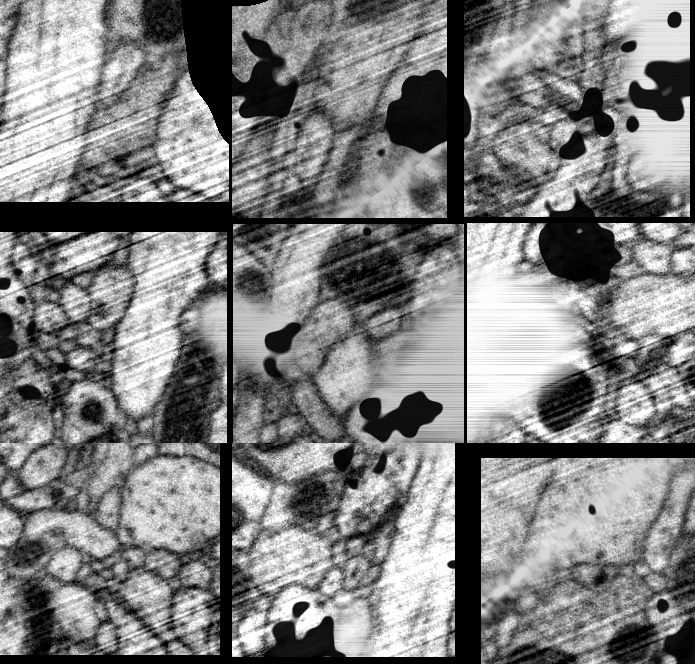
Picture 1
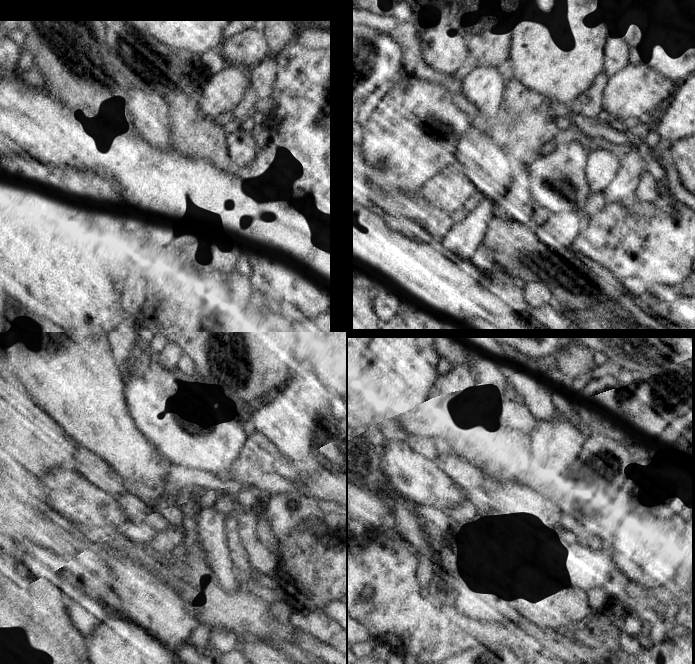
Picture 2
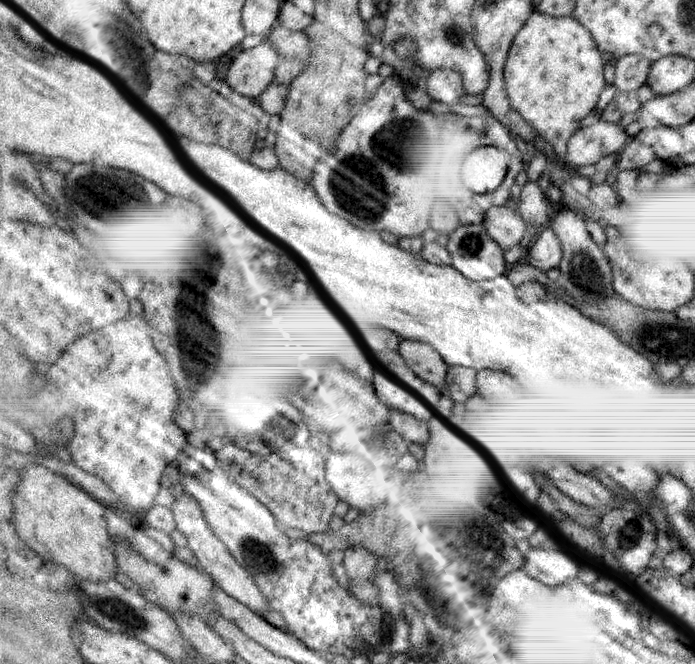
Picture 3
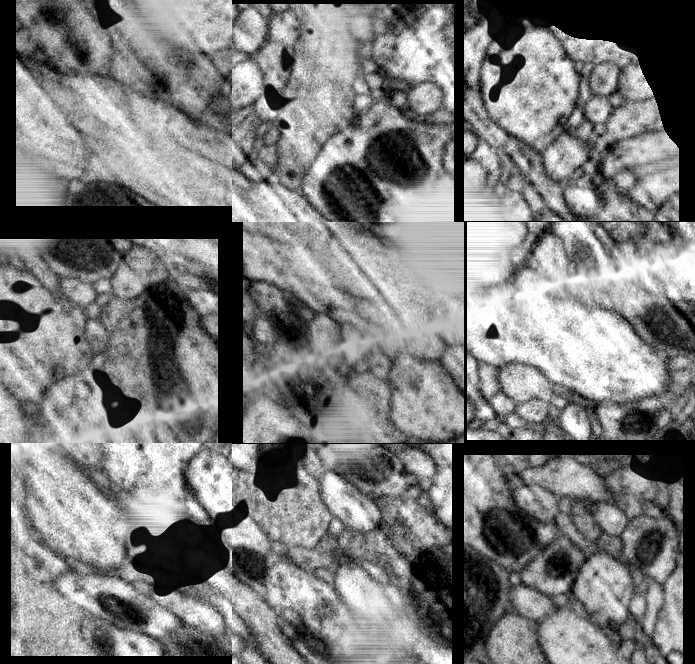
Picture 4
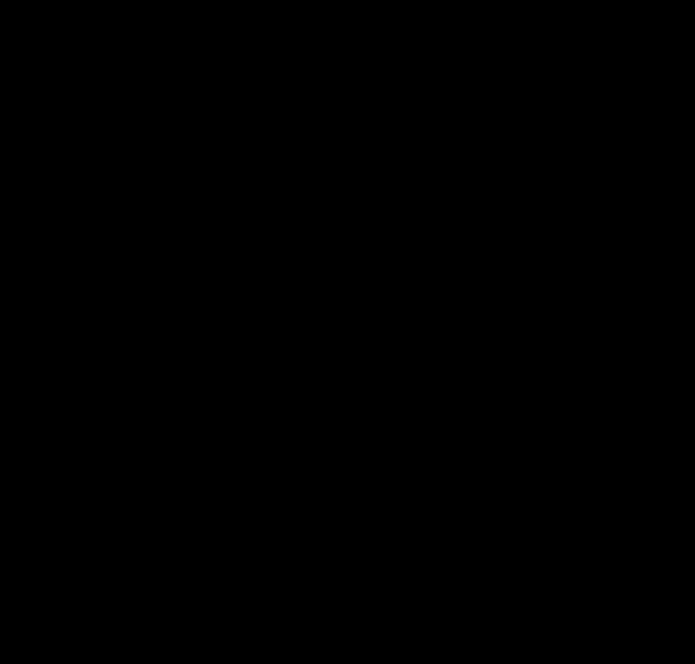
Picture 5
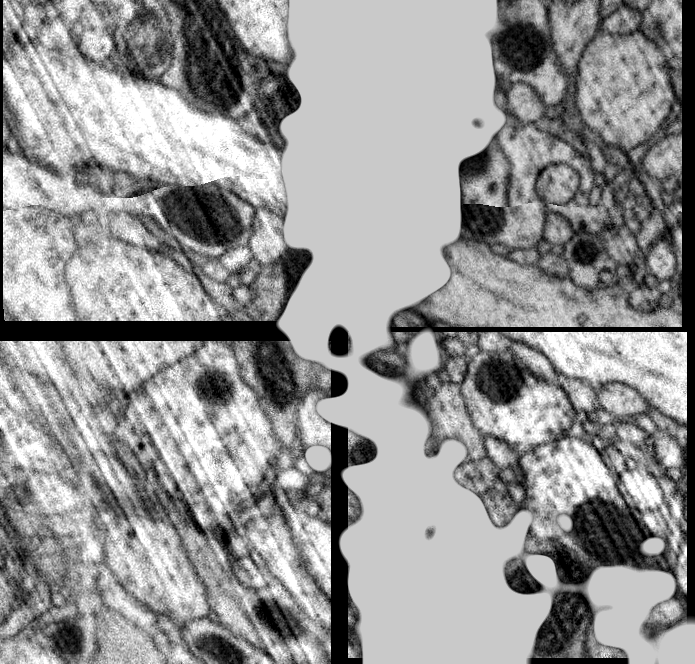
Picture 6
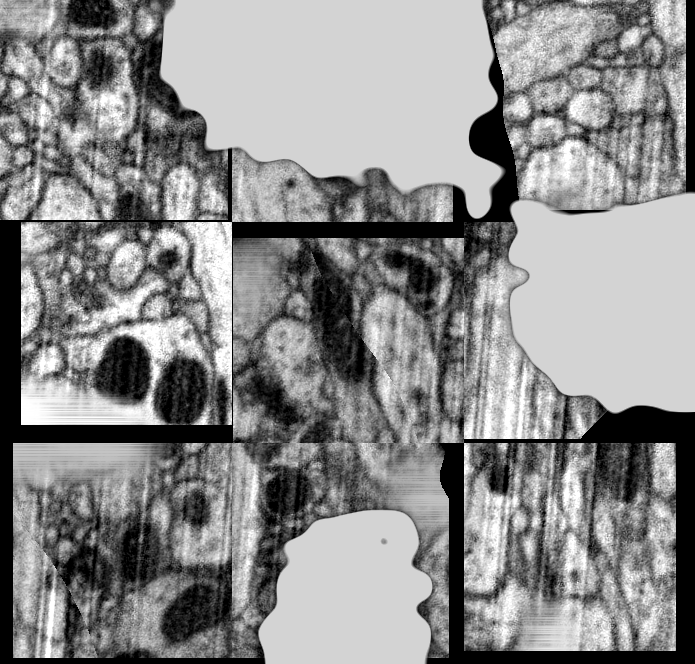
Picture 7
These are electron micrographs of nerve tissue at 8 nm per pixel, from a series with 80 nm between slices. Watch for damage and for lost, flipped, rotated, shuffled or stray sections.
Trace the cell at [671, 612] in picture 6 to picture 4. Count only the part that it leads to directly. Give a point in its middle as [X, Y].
[532, 603]

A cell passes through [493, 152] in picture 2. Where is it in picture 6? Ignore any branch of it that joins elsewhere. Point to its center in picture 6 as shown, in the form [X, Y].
[621, 243]

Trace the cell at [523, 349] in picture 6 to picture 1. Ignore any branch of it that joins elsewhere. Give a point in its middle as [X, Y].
[90, 254]

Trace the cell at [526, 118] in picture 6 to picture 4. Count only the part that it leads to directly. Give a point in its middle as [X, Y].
[425, 98]

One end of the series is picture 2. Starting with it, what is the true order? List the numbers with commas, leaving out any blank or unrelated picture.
2, 1, 7, 4, 3, 6

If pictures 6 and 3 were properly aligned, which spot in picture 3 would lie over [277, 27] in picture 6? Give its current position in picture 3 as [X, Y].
[186, 21]

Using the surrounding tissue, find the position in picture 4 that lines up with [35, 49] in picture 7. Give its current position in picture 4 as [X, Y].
[562, 490]

